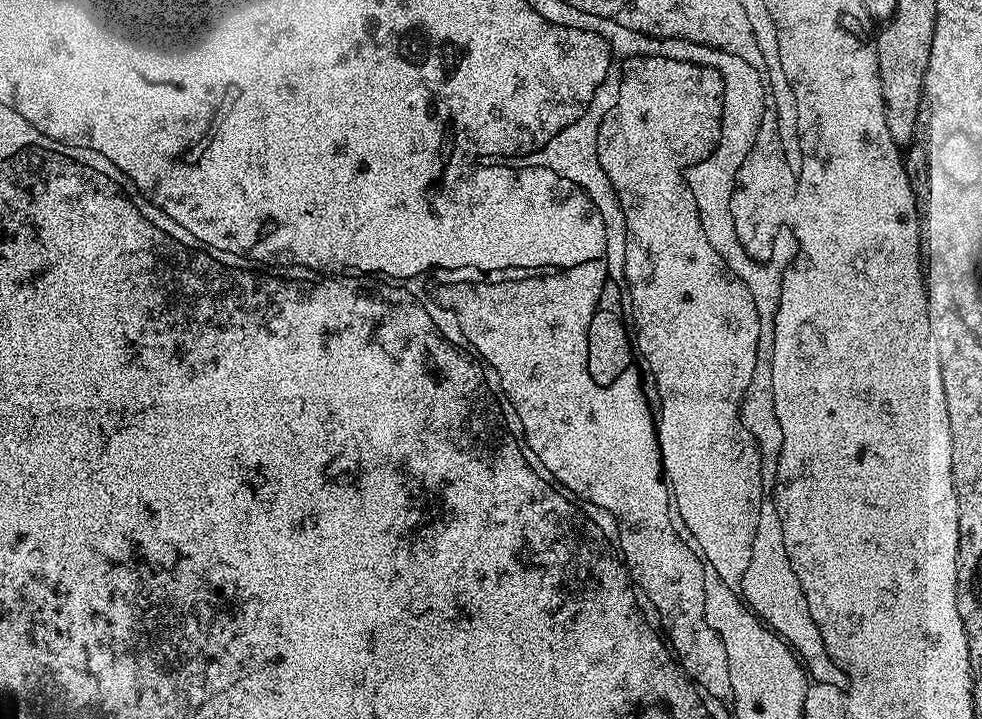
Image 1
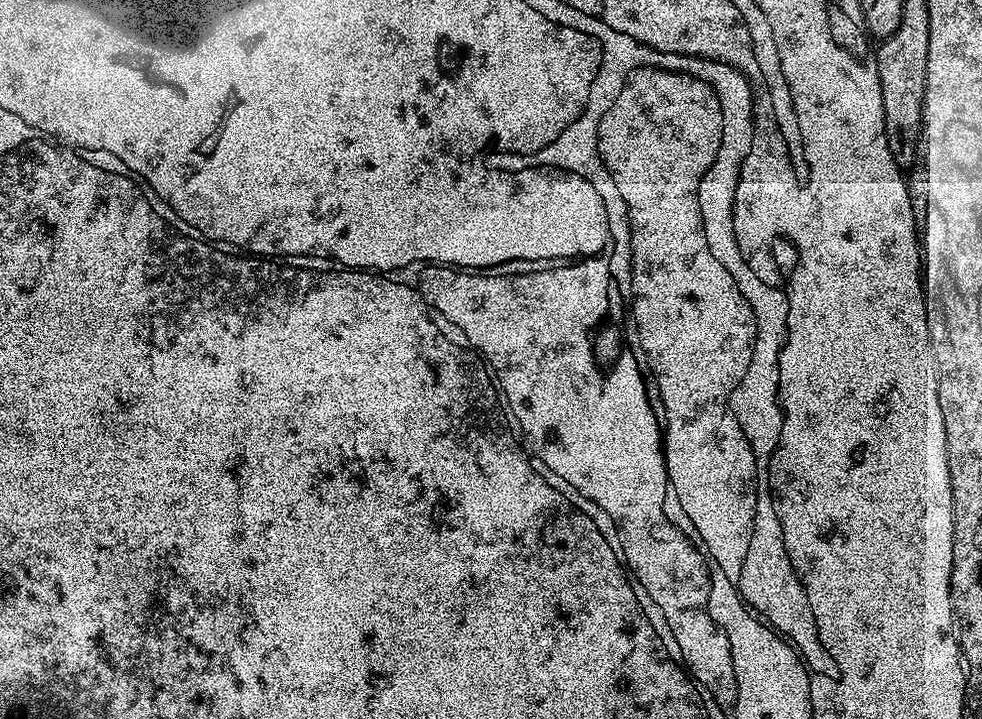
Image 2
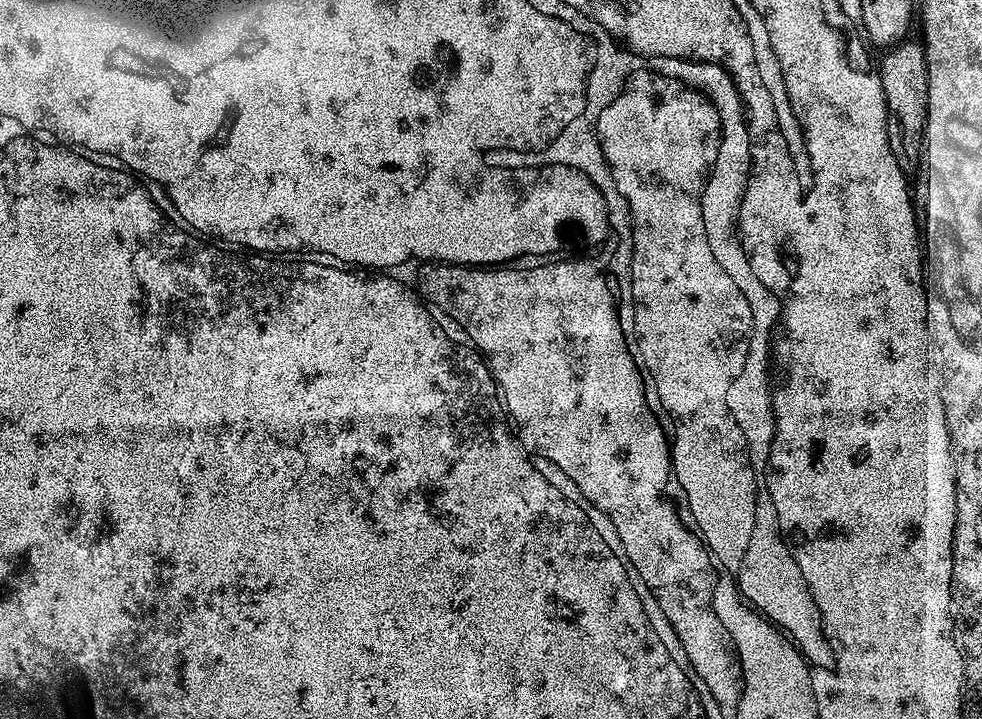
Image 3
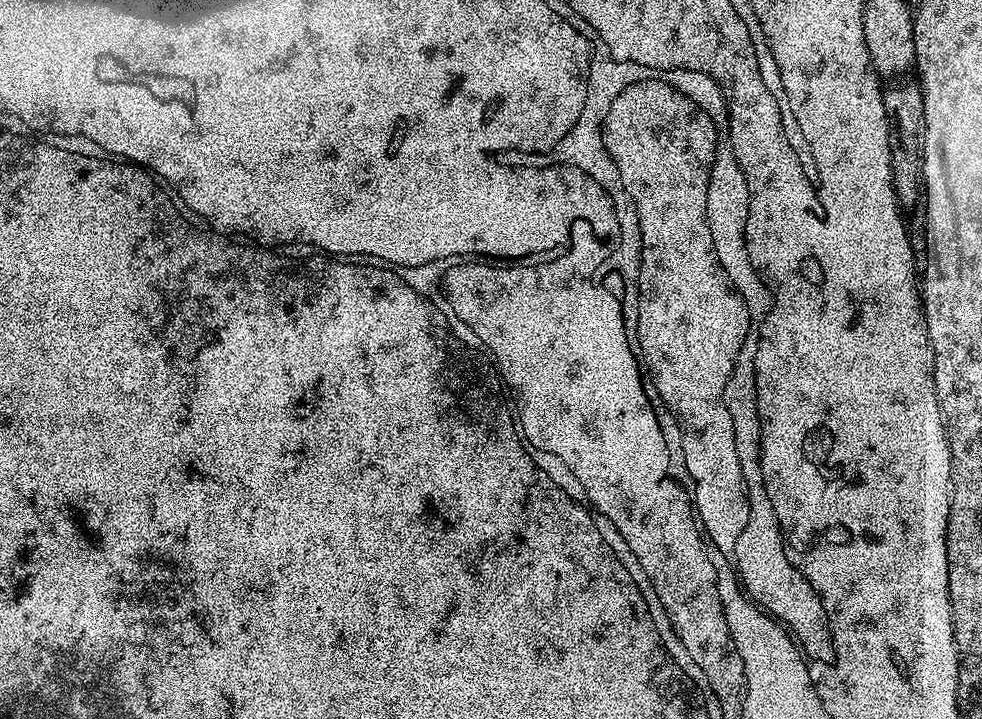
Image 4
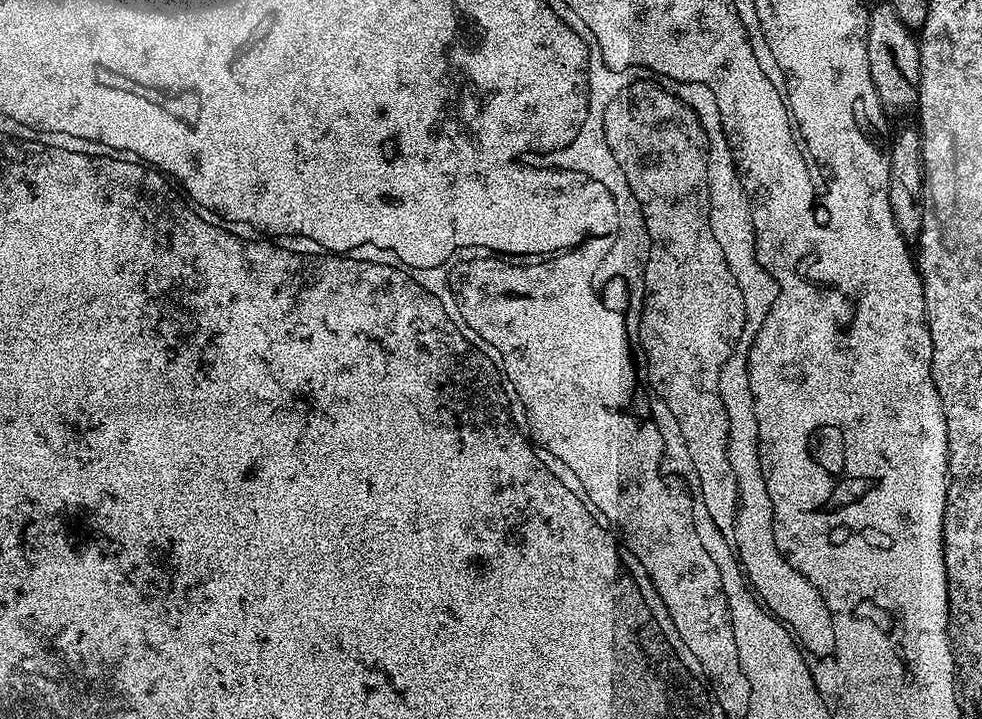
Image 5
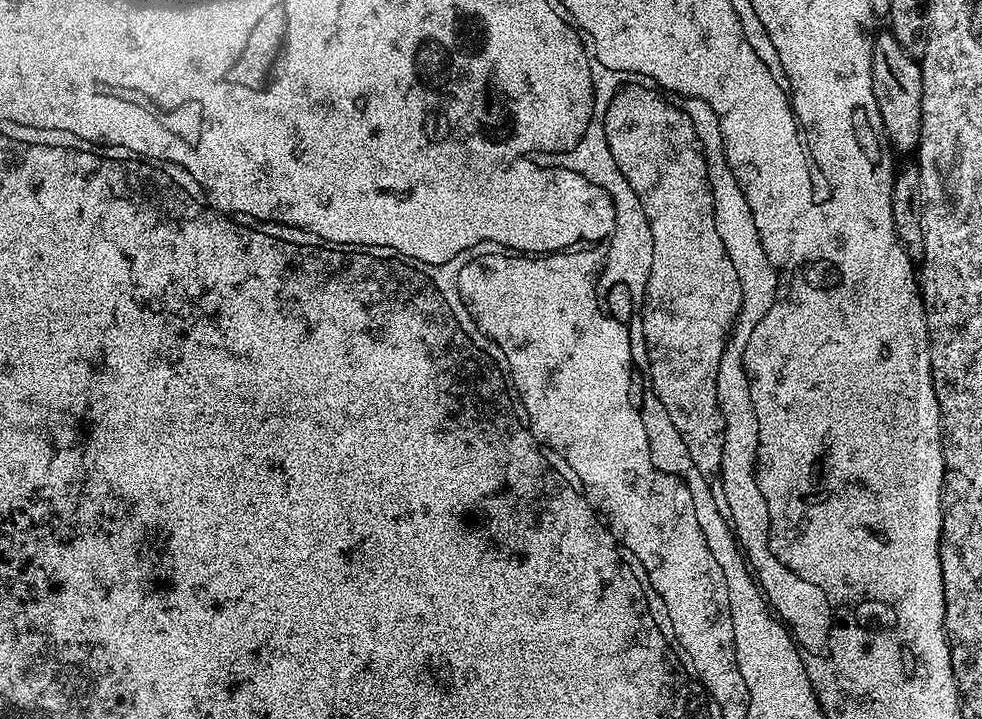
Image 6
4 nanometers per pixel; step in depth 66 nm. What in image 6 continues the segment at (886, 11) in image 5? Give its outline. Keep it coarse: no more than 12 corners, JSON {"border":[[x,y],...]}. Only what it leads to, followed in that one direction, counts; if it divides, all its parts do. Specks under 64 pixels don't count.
{"border":[[888,30],[872,41],[874,102],[893,153],[922,130],[921,61]]}

